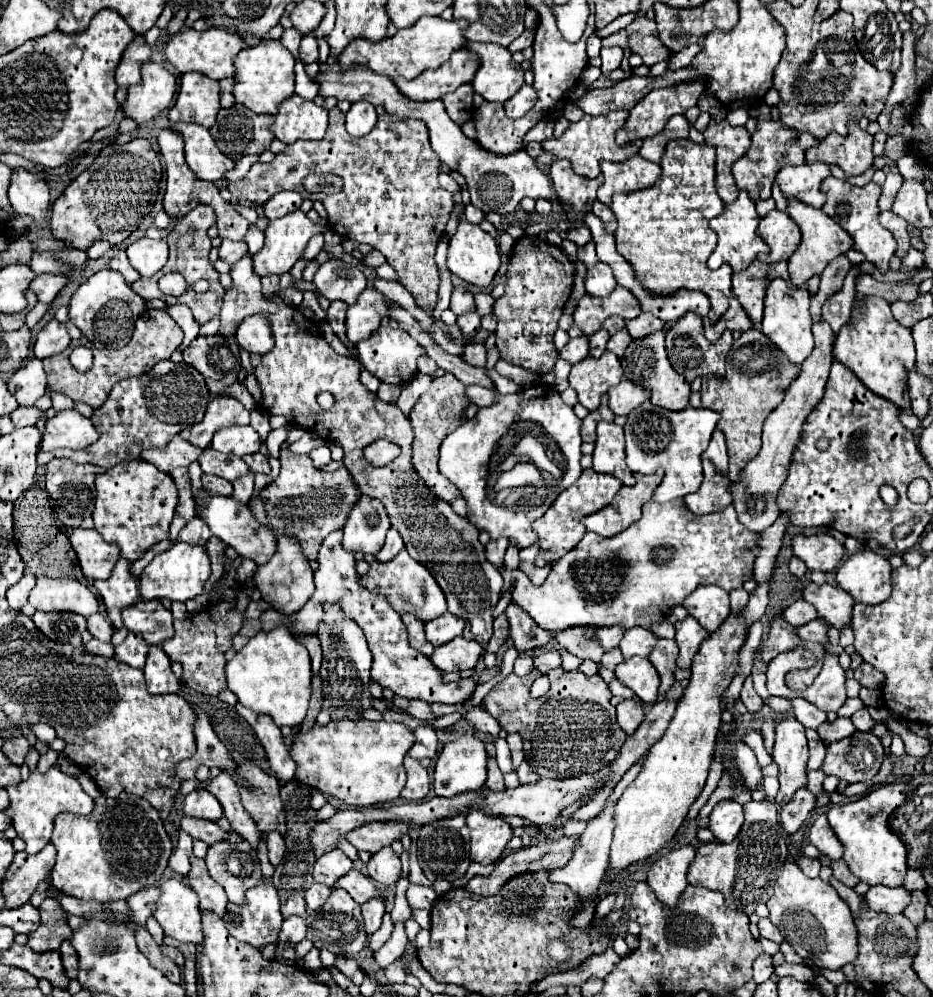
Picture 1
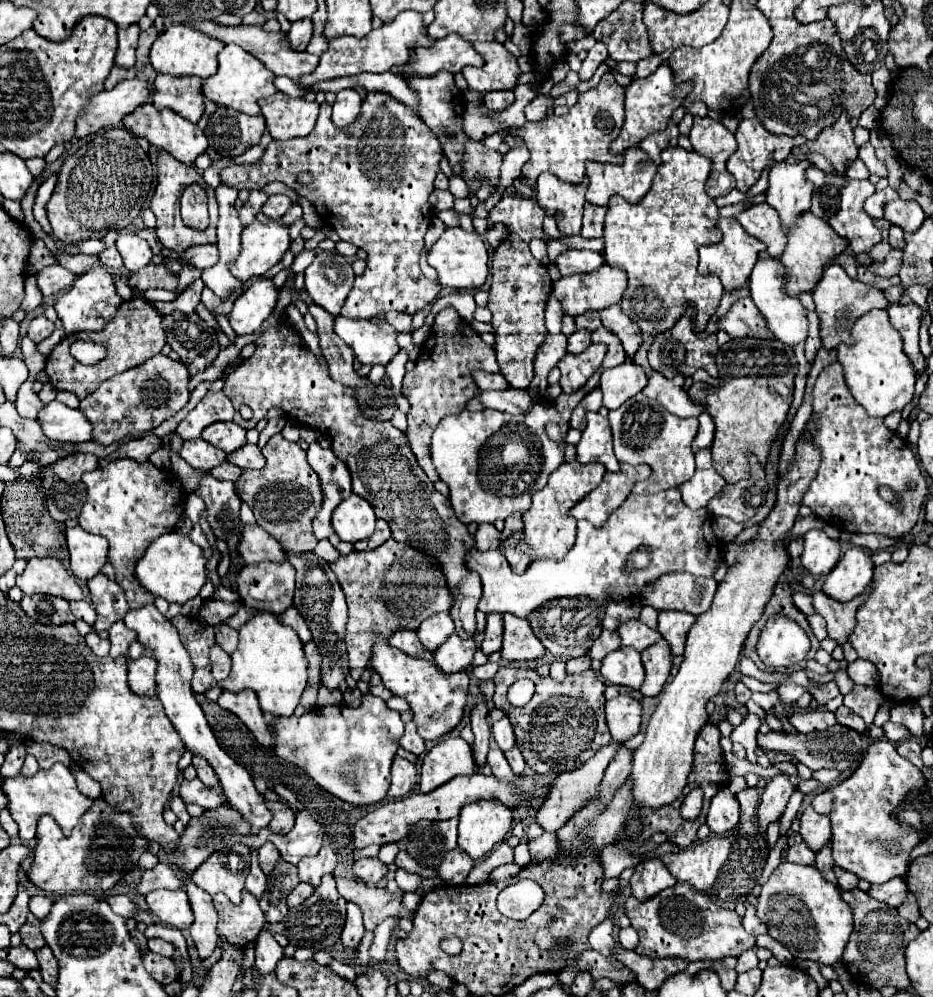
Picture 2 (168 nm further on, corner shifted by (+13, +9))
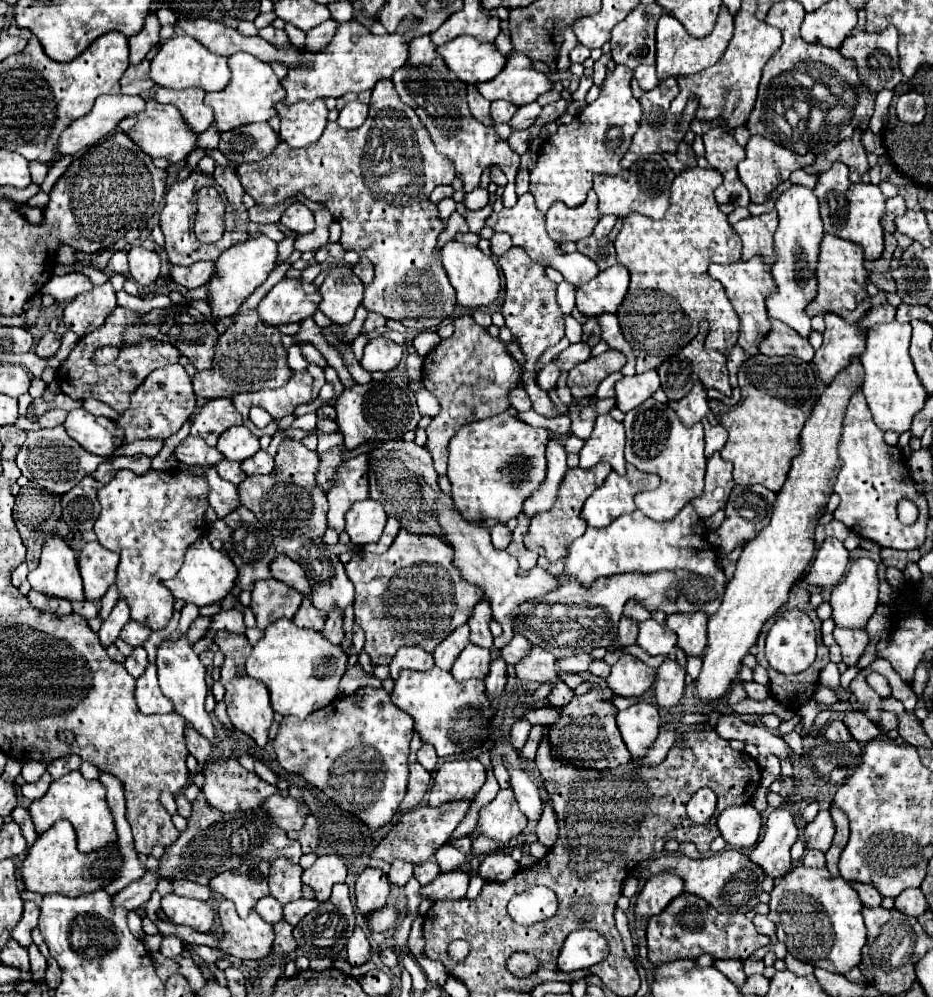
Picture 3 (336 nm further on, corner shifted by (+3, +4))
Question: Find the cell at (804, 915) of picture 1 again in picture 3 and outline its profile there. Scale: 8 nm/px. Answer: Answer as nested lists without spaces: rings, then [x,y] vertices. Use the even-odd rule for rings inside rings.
[[[805,865],[793,867],[787,875],[781,877],[781,881],[775,883],[775,889],[771,891],[771,901],[769,901],[769,919],[777,925],[777,939],[785,943],[787,951],[803,961],[811,963],[813,967],[821,967],[831,973],[841,973],[845,975],[851,967],[859,965],[861,961],[861,949],[865,945],[865,935],[867,929],[863,925],[863,915],[861,915],[861,901],[857,891],[843,879],[843,877],[831,877],[827,869],[813,869]]]

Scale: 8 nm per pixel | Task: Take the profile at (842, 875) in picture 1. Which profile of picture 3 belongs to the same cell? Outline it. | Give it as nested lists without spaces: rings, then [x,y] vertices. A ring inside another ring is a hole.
[[[851,881],[851,887],[859,893],[863,905],[867,905],[867,907],[879,907],[879,905],[881,905],[881,899],[883,899],[883,897],[879,895],[879,891],[877,891],[873,885]]]

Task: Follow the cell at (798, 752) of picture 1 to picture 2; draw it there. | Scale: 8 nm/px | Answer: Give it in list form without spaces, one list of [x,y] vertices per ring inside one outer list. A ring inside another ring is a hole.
[[[777,774],[775,778],[769,780],[757,808],[757,822],[761,832],[767,832],[767,826],[771,822],[777,822],[783,816],[791,794],[793,794],[793,788],[785,778],[785,774]]]

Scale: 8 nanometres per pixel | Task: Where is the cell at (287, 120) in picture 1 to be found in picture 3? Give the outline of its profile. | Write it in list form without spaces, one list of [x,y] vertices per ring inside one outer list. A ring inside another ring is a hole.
[[[323,99],[313,103],[299,101],[293,105],[279,103],[275,109],[281,119],[281,137],[291,147],[313,145],[327,125],[329,109],[325,107]]]

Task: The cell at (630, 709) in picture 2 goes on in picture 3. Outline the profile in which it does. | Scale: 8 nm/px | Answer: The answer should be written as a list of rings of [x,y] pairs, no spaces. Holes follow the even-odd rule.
[[[643,701],[617,713],[617,727],[633,757],[645,755],[647,747],[651,747],[659,735],[659,723],[657,707]]]

